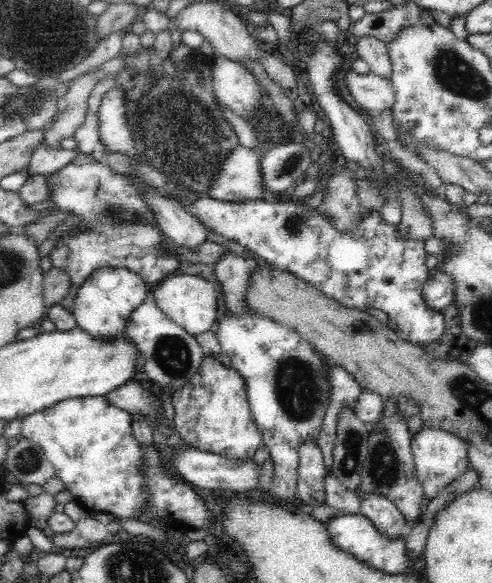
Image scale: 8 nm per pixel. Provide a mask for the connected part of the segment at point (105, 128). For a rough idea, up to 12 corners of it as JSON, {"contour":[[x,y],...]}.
{"contour":[[104,94],[99,112],[101,142],[113,153],[131,154],[127,100]]}

